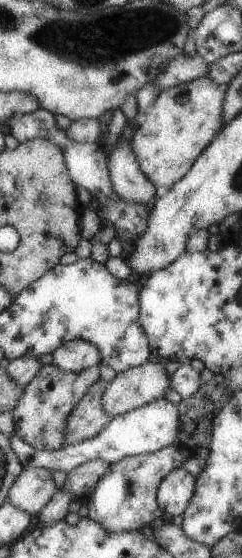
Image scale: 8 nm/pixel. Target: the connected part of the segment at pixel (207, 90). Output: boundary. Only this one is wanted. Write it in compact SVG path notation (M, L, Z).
M205 75L165 90L153 104L149 104L145 120L134 132L131 146L137 154L139 166L153 186L171 188L191 170L195 160L213 142L223 126L226 88L226 85L217 84Z

